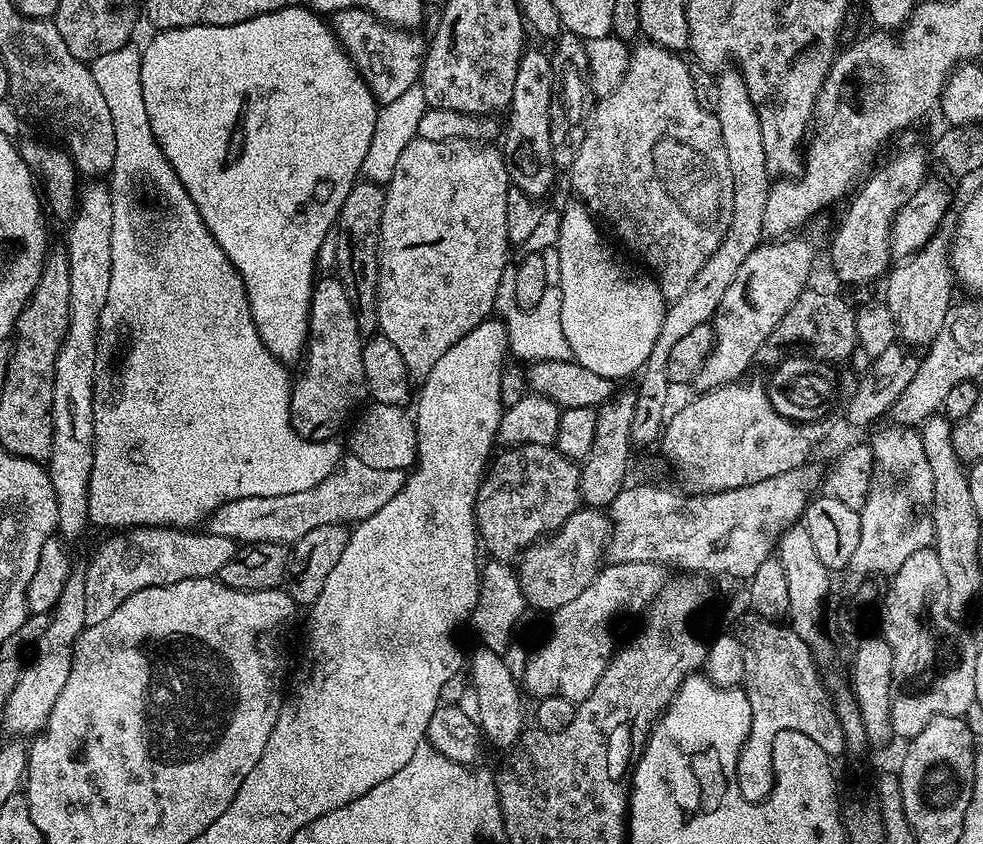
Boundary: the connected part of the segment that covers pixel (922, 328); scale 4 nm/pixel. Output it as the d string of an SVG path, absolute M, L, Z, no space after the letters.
M943 234L931 236L924 245L901 260L904 261L887 273L888 285L884 288L882 299L890 310L897 337L908 346L927 346L934 342L934 338L942 330L948 319L948 309L954 303L949 237L944 237Z

